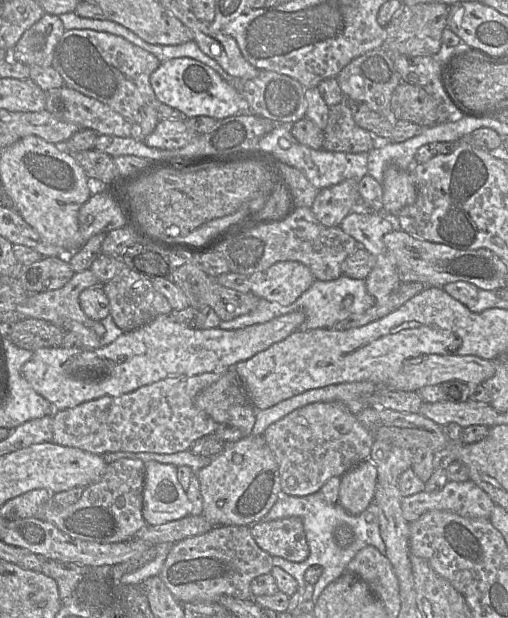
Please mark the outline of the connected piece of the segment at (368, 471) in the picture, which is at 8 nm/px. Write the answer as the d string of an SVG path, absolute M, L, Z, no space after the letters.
M365 460L341 476L338 504L349 514L359 515L374 501L377 468Z

